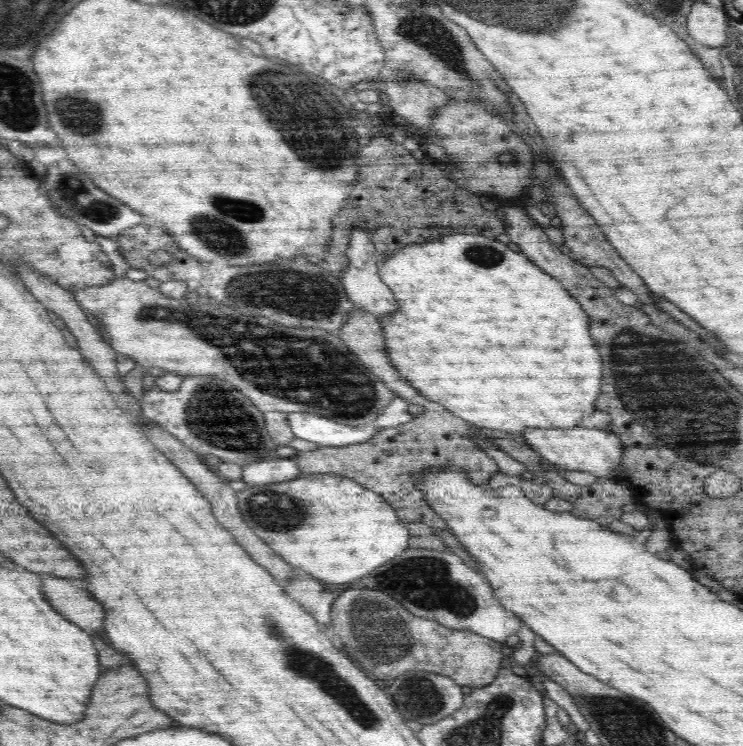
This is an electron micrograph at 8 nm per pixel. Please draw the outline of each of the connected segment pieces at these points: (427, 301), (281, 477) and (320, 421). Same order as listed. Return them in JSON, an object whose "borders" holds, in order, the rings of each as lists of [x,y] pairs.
{"borders":[[[[471,233],[462,234],[452,234],[452,236],[444,236],[442,240],[437,238],[438,242],[426,242],[424,246],[408,246],[406,250],[402,250],[402,252],[398,252],[398,254],[394,254],[394,256],[390,256],[390,258],[386,258],[387,255],[384,255],[381,260],[384,262],[379,262],[377,266],[380,266],[380,272],[378,272],[379,276],[382,276],[382,280],[390,286],[390,290],[394,292],[394,296],[396,296],[396,300],[398,300],[398,312],[392,316],[392,318],[386,318],[382,324],[384,324],[384,332],[386,332],[386,344],[383,344],[384,351],[386,351],[386,355],[389,364],[394,364],[392,366],[393,370],[398,370],[416,390],[420,390],[428,400],[434,400],[434,402],[438,402],[438,404],[442,404],[446,410],[450,410],[452,414],[456,414],[456,416],[460,416],[462,420],[466,420],[466,422],[470,422],[470,424],[474,424],[474,426],[478,428],[490,428],[492,430],[504,430],[504,432],[512,432],[512,434],[520,434],[520,428],[528,428],[528,424],[540,424],[540,428],[548,428],[548,424],[556,424],[556,428],[564,428],[564,424],[574,424],[574,425],[582,425],[582,420],[584,418],[588,418],[594,410],[596,410],[596,405],[593,404],[593,401],[596,400],[597,394],[600,392],[600,384],[602,378],[601,372],[601,360],[600,353],[598,353],[598,349],[592,340],[592,335],[588,334],[588,317],[584,312],[584,309],[581,307],[581,304],[572,296],[570,293],[564,288],[564,285],[561,285],[552,275],[544,272],[539,266],[536,266],[526,255],[522,253],[515,252],[510,250],[507,244],[504,244],[492,237],[485,237],[484,235],[476,235]]],[[[273,457],[243,467],[242,480],[252,486],[294,480],[302,475],[292,458]]],[[[311,412],[288,413],[287,421],[296,438],[315,442],[320,447],[364,442],[379,431],[374,424],[346,425]]]]}

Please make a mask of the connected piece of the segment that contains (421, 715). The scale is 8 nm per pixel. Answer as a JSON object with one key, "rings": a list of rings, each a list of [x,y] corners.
{"rings":[[[412,669],[401,673],[388,688],[392,694],[396,708],[406,720],[416,720],[422,725],[429,725],[453,715],[459,708],[462,708],[464,694],[459,684],[451,677],[444,676],[443,673],[428,672],[427,670]]]}

